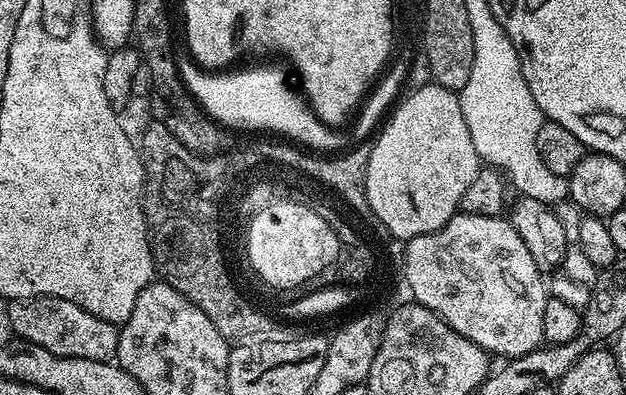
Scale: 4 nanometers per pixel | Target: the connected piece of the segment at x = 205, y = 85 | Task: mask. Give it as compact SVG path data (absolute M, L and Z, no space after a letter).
M192 60L182 61L179 66L179 78L185 81L185 86L194 94L195 102L206 115L218 124L229 126L242 126L245 130L270 130L270 135L282 134L282 139L293 144L300 144L313 152L329 152L333 146L334 127L322 122L314 112L313 107L303 97L302 91L285 79L281 70L273 66L253 66L250 70L237 70L232 72L206 72Z

